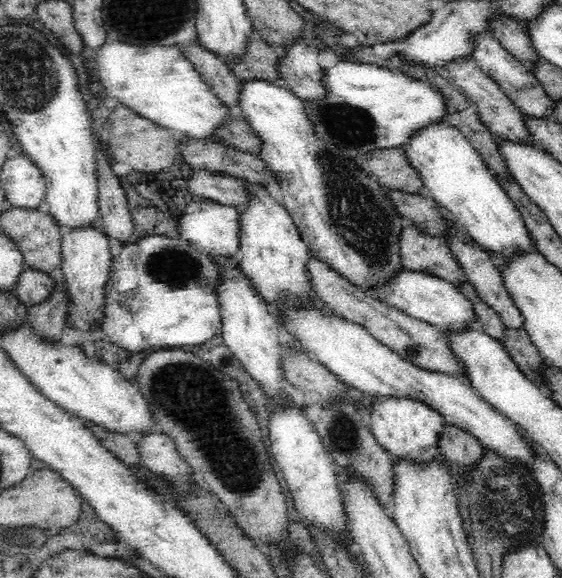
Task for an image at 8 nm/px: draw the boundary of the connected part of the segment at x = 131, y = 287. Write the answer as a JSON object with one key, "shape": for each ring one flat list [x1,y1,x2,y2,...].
{"shape":[[142,237,137,243,124,244,120,254,112,257,101,319,96,319,92,329,104,331,110,344,132,353,202,345,220,334,216,285,216,264,187,240]]}

